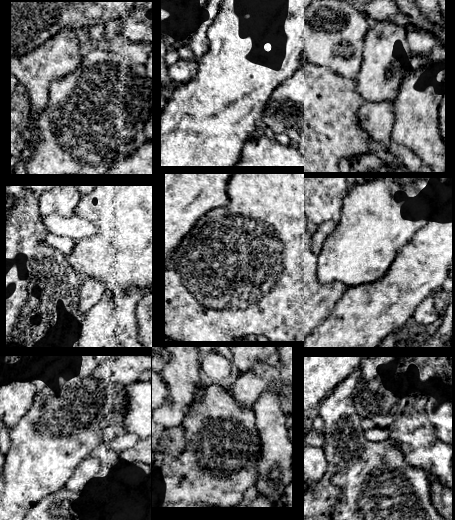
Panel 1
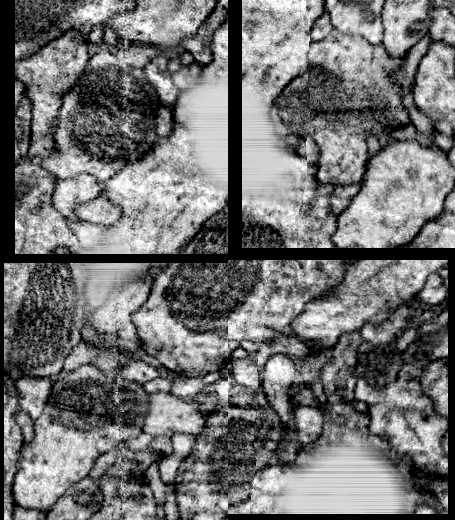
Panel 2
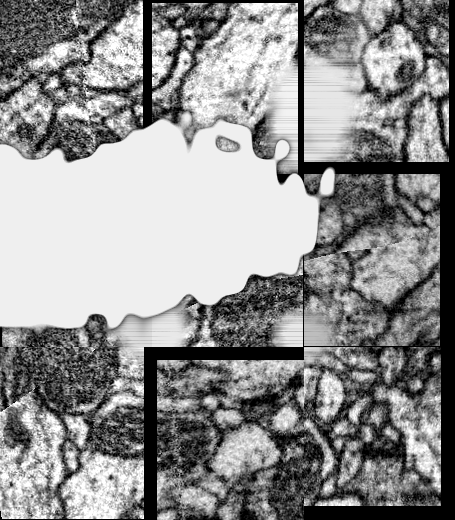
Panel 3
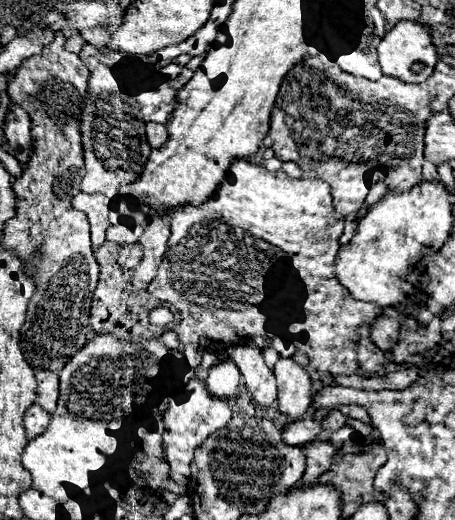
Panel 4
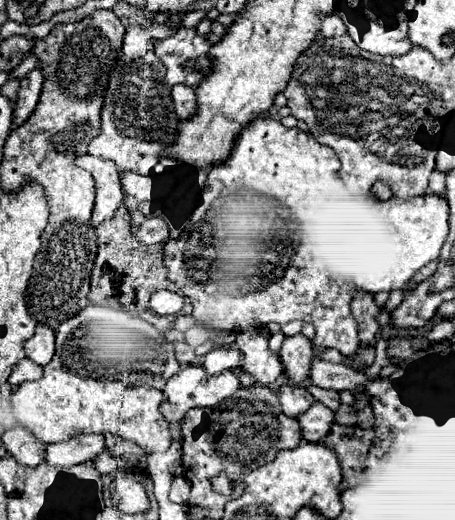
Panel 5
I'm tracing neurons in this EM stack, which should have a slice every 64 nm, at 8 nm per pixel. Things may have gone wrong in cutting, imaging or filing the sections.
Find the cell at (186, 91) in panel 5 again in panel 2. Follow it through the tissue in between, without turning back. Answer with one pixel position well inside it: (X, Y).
(164, 122)

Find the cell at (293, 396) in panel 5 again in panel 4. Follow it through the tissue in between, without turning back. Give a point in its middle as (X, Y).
(303, 431)

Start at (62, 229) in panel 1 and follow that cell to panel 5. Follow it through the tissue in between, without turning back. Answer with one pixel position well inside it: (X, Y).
(144, 188)

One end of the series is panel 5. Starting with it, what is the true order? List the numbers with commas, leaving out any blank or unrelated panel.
5, 4, 3, 2, 1

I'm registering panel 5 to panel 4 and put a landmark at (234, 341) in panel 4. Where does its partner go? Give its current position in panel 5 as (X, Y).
(241, 326)

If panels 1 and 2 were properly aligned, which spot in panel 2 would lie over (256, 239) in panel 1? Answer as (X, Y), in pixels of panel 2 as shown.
(251, 238)

